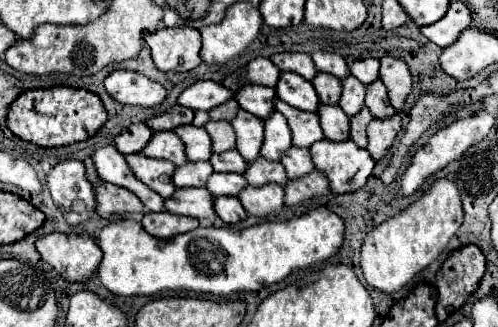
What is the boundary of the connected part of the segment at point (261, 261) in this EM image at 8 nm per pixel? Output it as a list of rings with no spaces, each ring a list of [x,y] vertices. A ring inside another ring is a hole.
[[[324,207],[312,209],[302,217],[294,217],[284,223],[262,223],[248,229],[230,229],[230,227],[198,227],[184,235],[174,235],[172,239],[156,239],[144,231],[138,221],[114,221],[106,225],[98,235],[98,245],[104,253],[98,267],[98,277],[102,285],[114,295],[136,297],[136,295],[156,295],[160,291],[194,291],[210,293],[214,297],[228,297],[242,291],[260,291],[274,283],[284,281],[288,275],[328,261],[334,257],[344,239],[344,221],[330,213]]]

